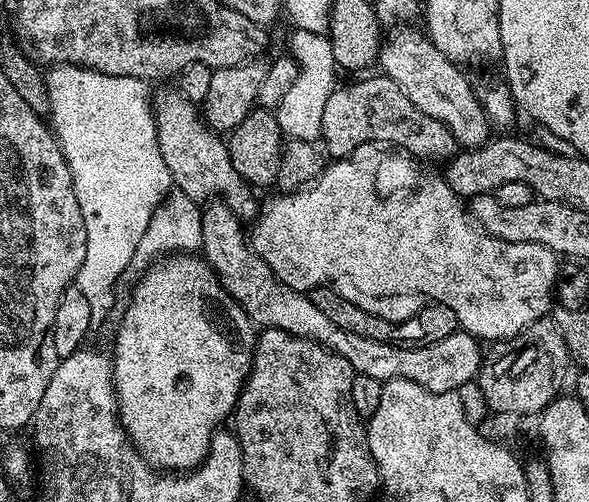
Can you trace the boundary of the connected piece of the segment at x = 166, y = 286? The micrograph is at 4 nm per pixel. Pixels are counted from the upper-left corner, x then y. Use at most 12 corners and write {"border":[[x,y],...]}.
{"border":[[196,253],[135,280],[110,350],[140,456],[192,470],[257,328]]}

